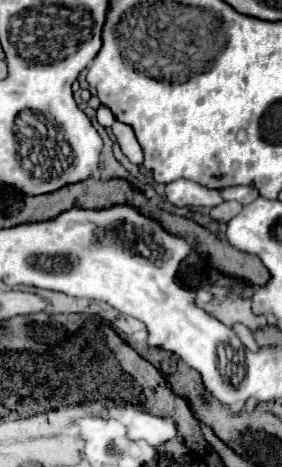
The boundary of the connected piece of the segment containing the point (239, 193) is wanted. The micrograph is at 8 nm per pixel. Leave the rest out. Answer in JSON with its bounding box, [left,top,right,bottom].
[221,187,259,205]

